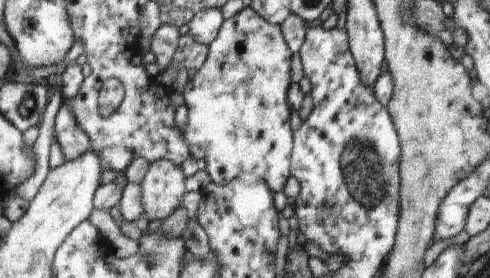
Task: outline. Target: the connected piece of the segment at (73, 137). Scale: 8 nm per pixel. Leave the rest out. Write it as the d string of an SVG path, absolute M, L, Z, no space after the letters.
M63 101L58 115L56 115L56 129L54 141L60 144L64 159L72 161L92 149L90 137L80 129L72 115L72 107L68 101Z

